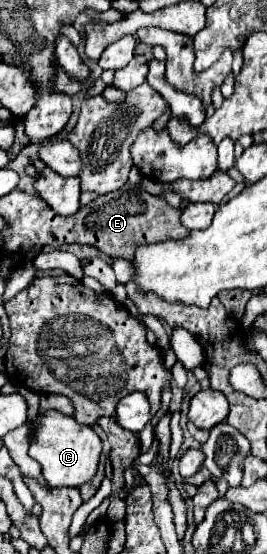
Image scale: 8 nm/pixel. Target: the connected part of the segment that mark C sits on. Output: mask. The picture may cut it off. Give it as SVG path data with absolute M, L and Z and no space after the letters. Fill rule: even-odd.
M46 411L34 425L34 439L28 453L42 465L50 487L80 487L90 483L98 471L102 441L90 425L80 425L74 417L58 415L58 411Z

